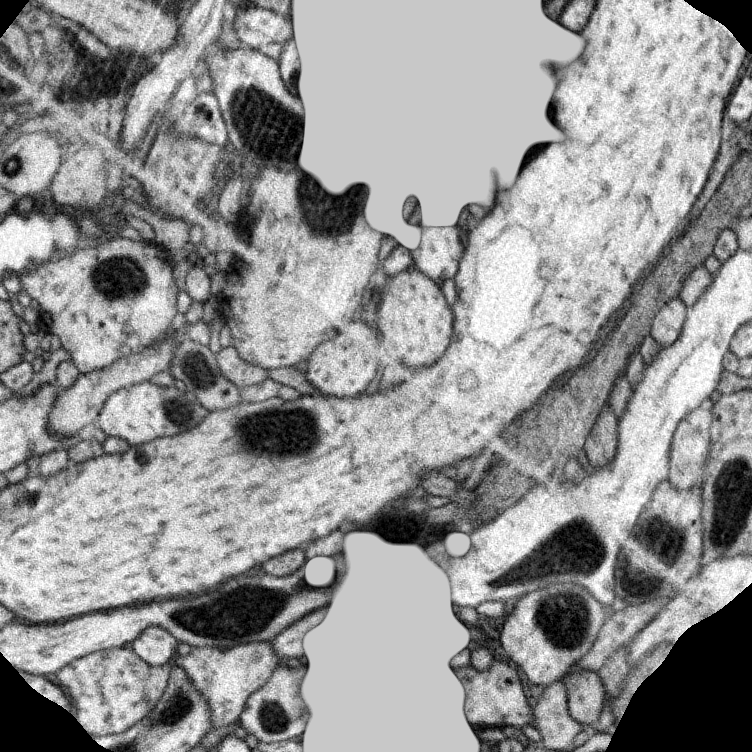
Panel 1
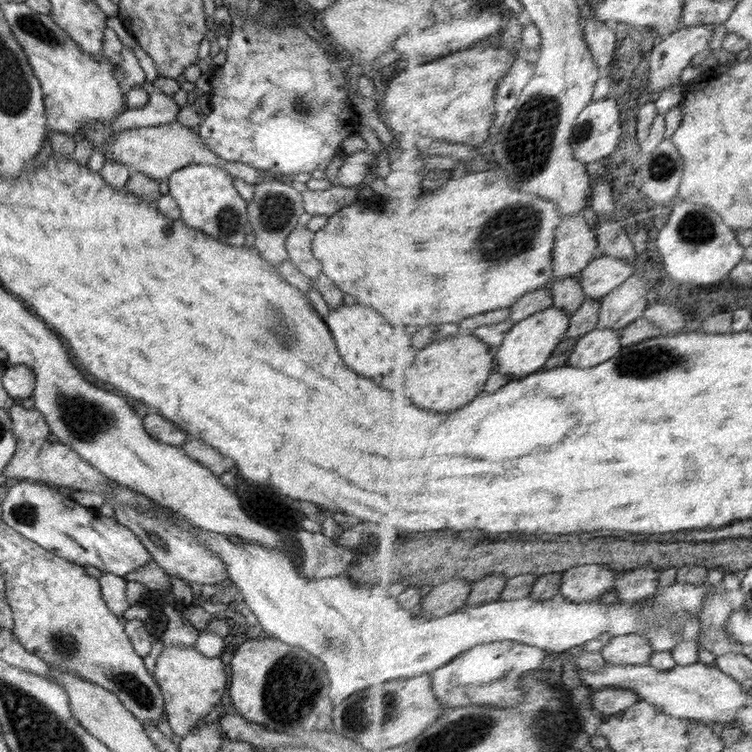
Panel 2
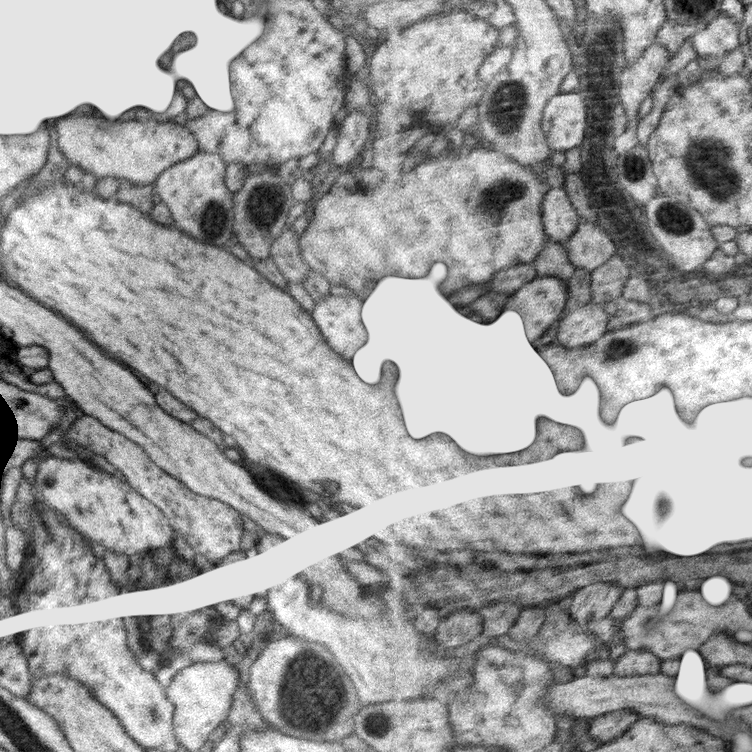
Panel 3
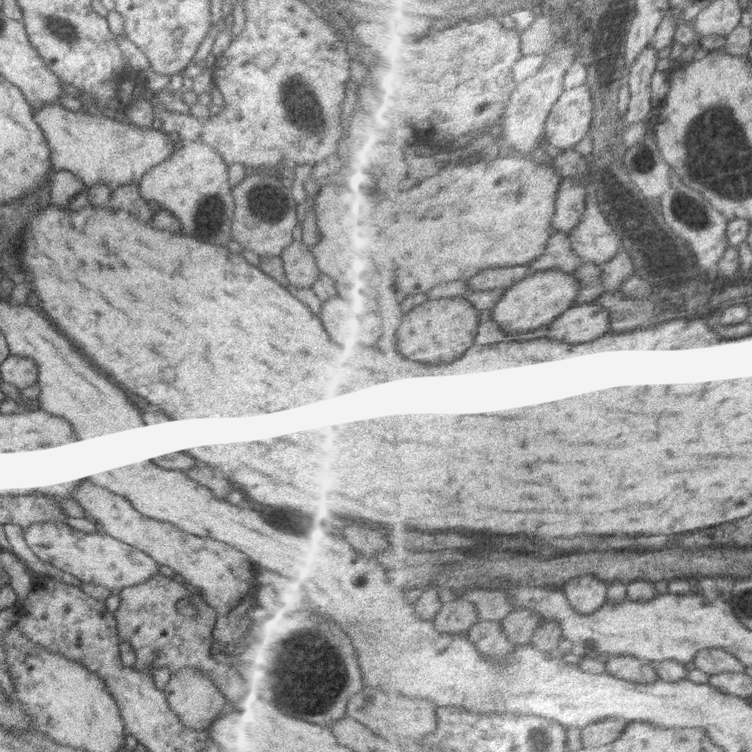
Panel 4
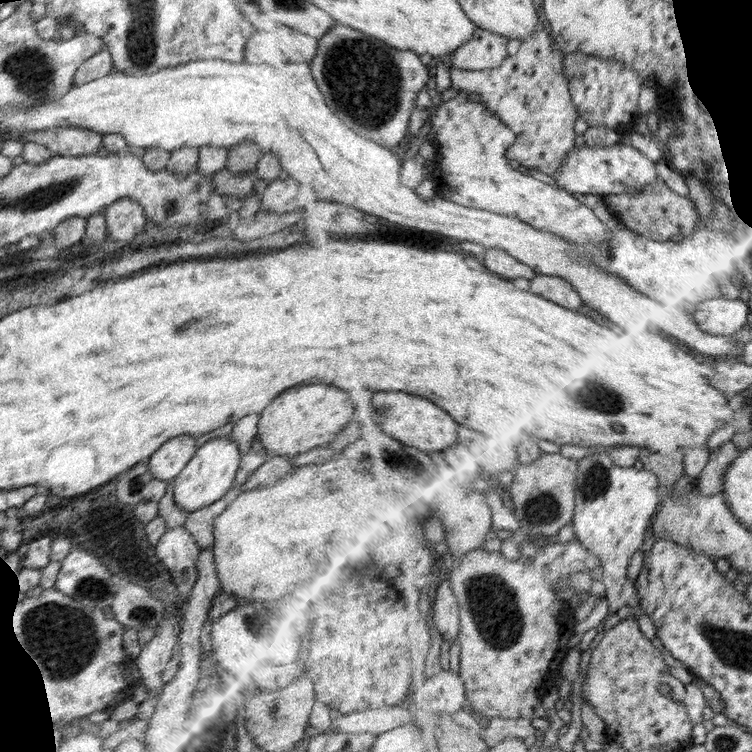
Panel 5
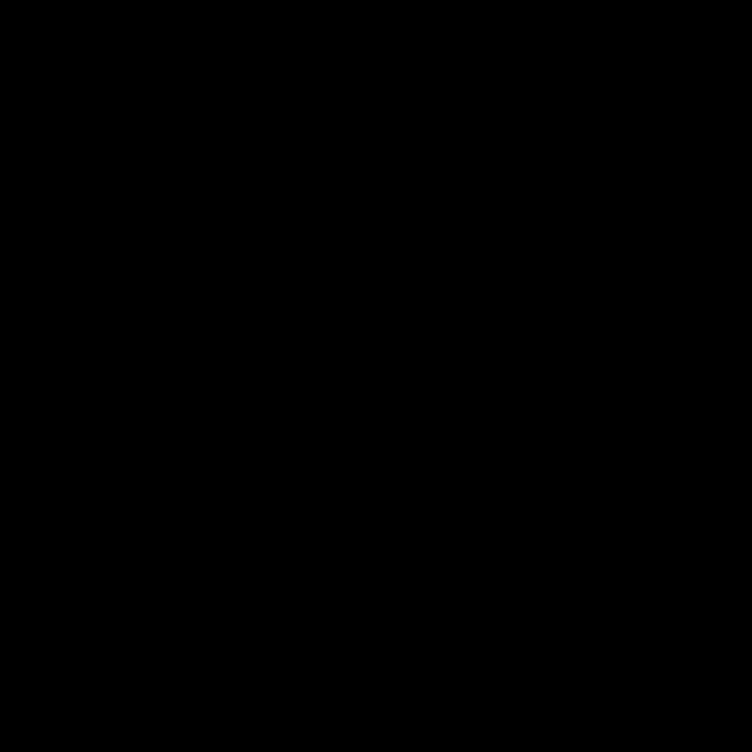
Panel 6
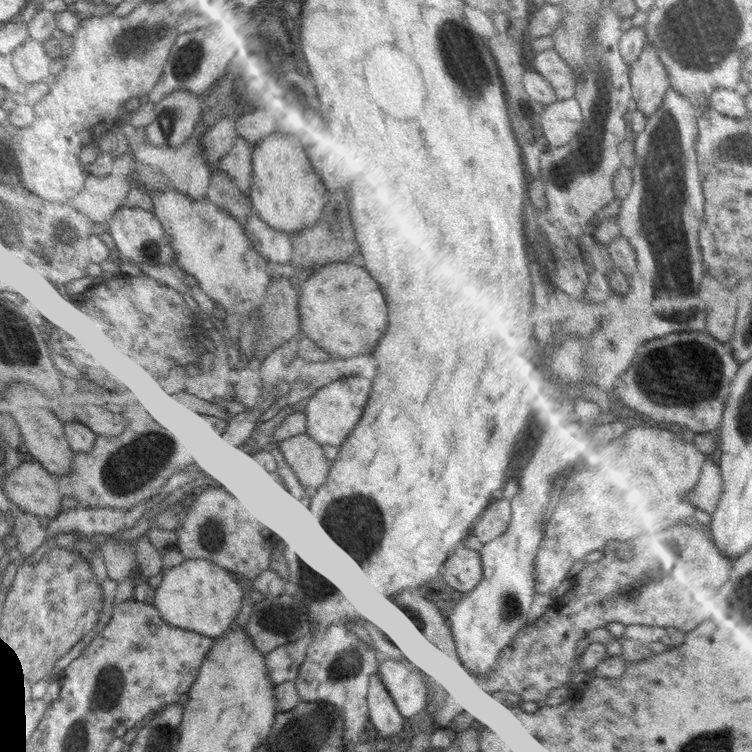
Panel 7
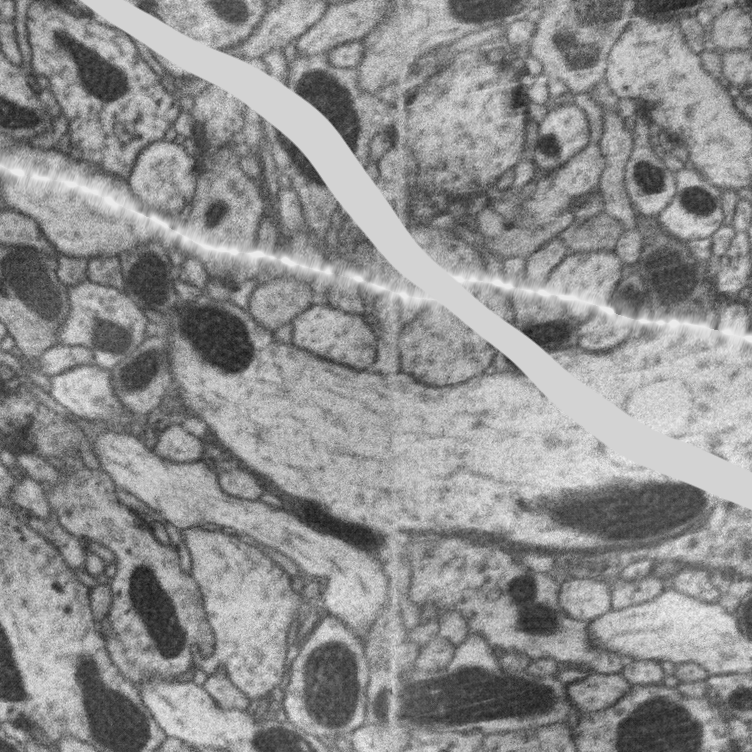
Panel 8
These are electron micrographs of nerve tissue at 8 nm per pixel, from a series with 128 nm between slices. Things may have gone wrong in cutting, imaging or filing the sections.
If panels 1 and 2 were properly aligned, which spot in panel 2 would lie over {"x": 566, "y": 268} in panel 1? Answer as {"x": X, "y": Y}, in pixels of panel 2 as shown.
{"x": 576, "y": 466}

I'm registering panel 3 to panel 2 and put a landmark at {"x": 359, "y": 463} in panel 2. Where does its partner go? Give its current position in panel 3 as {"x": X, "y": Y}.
{"x": 352, "y": 450}

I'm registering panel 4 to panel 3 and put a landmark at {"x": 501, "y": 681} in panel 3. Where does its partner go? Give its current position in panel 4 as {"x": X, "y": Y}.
{"x": 500, "y": 670}

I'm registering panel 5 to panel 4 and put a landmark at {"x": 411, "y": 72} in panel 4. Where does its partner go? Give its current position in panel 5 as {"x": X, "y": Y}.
{"x": 409, "y": 656}

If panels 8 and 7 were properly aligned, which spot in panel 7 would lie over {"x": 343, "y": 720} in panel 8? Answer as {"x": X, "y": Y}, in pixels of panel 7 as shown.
{"x": 710, "y": 354}

